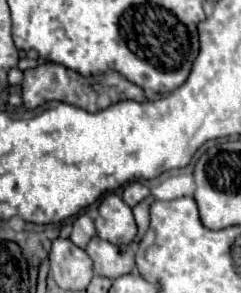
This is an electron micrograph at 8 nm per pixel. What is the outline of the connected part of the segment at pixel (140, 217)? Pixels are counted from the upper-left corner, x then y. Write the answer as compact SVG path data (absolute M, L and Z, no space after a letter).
M146 197L144 201L140 201L136 207L134 207L134 219L136 219L136 225L138 225L138 235L134 239L134 245L142 241L142 235L148 231L148 225L150 225L150 215L148 215L148 207L152 205L154 197Z

